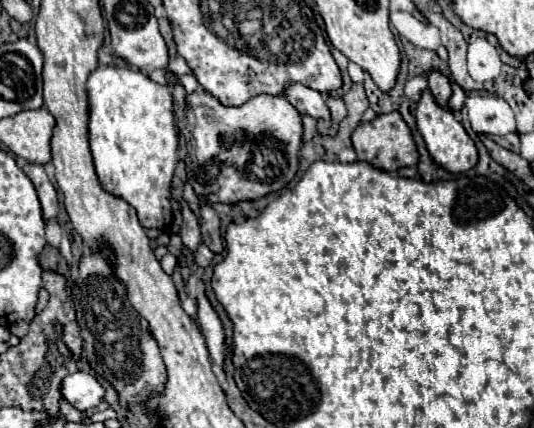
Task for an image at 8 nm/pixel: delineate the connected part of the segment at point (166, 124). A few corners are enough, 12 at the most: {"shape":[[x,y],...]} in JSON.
{"shape":[[129,66],[89,74],[105,190],[171,222],[173,96]]}

